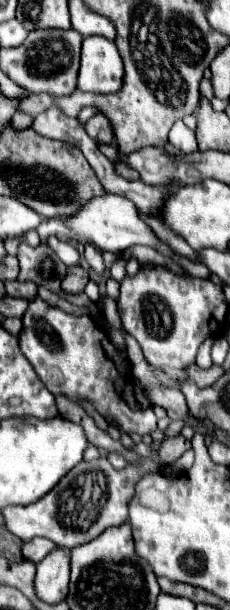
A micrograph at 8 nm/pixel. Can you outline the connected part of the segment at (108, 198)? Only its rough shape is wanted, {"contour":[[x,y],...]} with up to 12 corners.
{"contour":[[124,196],[90,200],[64,224],[100,250],[158,246]]}

